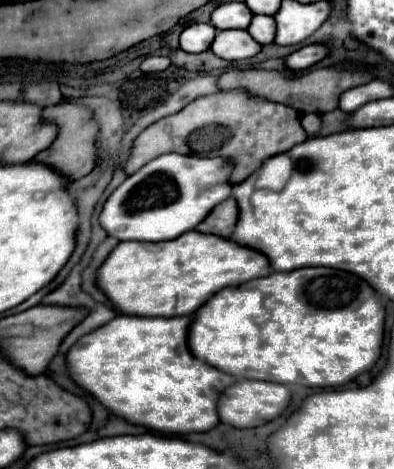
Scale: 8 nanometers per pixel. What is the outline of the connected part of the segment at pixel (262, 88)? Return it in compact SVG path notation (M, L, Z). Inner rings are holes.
M318 68L312 72L306 72L302 76L284 76L280 72L274 70L228 70L218 78L218 88L220 90L248 90L252 96L258 98L268 98L272 102L280 102L286 106L292 106L294 110L300 110L300 114L326 114L338 108L338 96L354 86L366 84L368 80L372 80L370 74L360 72L360 70L340 70L340 68Z

